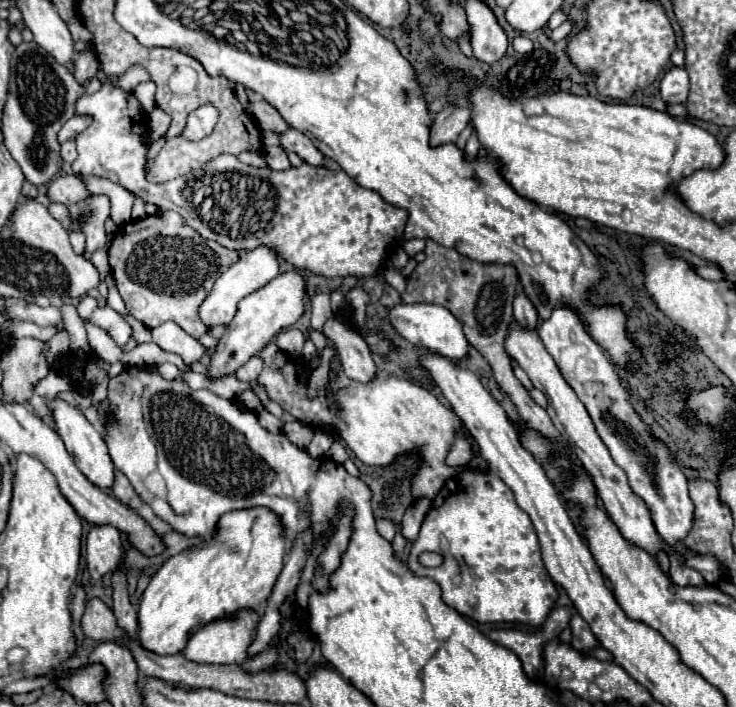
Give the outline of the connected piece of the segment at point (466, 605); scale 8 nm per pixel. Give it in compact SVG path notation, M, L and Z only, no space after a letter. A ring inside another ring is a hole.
M466 467L444 483L410 549L408 567L418 577L434 579L442 587L446 605L460 609L462 617L476 623L504 621L542 627L558 599L556 585L540 559L540 545L530 517L518 509L510 487L482 469ZM420 551L440 553L444 557L442 567L422 567L418 563Z

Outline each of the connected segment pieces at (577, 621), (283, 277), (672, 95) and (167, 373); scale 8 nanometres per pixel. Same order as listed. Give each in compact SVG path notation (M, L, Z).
M576 613L574 615L574 621L570 621L570 627L572 627L572 647L574 649L578 649L578 651L594 651L600 643L598 643L598 639L594 637L594 633L590 631L590 627L588 627L588 623Z
M280 273L274 281L264 285L262 289L254 291L252 295L244 297L238 303L238 311L234 319L228 323L224 335L220 337L216 351L210 353L210 365L208 365L208 377L220 379L234 375L240 365L244 365L250 357L258 355L274 335L278 335L282 329L294 325L304 311L304 279L298 273Z
M672 67L672 69L662 77L660 95L662 95L664 103L668 103L668 105L686 103L688 89L690 89L688 73L686 73L684 69L680 69L680 67Z
M158 363L154 365L154 369L164 377L164 379L176 379L180 375L180 369L172 363Z

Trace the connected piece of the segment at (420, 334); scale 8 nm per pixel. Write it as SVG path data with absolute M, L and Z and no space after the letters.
M400 303L390 309L388 315L392 327L410 343L422 345L422 349L438 349L438 353L446 353L446 357L454 357L462 361L468 355L468 341L462 333L462 325L458 319L442 305L434 303Z

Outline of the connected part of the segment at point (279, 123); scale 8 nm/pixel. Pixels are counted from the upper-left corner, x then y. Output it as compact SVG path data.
M252 101L248 107L246 107L246 113L252 115L256 119L256 123L260 125L262 131L274 131L274 133L284 133L288 129L286 121L280 117L280 113L266 105L266 101Z

